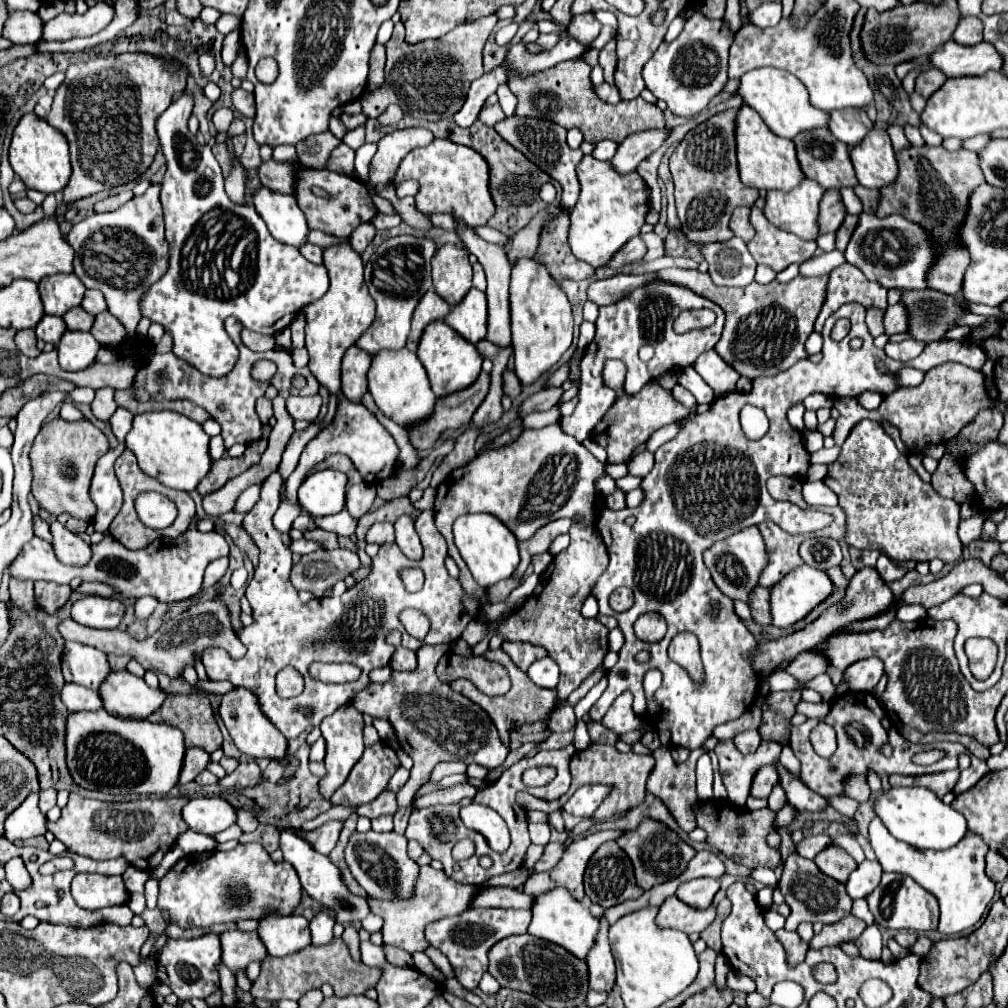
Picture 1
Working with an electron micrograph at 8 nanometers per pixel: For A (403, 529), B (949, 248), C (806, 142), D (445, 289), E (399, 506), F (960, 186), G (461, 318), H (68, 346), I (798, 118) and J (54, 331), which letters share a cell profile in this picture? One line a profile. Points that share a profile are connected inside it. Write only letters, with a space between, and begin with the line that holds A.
A
B F
C
D
E
G
H
I
J

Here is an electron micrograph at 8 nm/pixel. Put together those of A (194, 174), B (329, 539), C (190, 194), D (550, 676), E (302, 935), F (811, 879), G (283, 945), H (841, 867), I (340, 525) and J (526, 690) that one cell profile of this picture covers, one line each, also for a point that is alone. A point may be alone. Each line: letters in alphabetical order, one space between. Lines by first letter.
A C
B
D
E G
F
H
I
J

